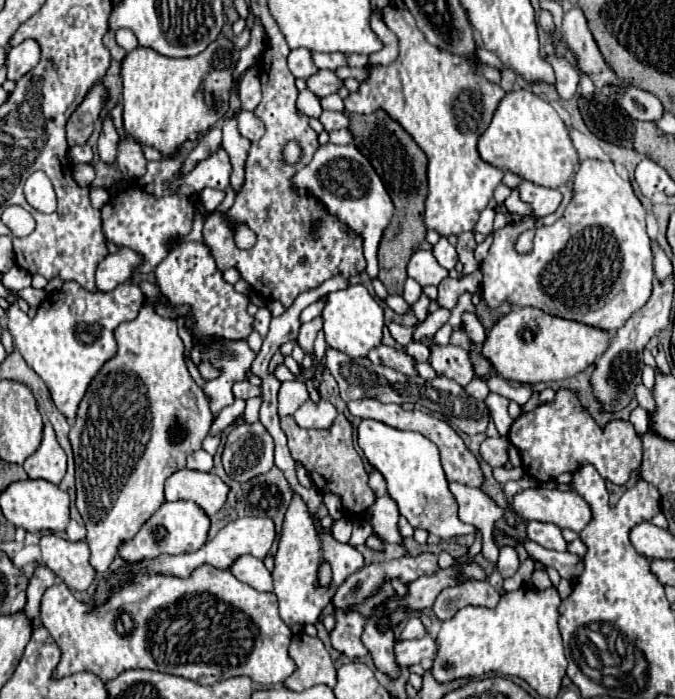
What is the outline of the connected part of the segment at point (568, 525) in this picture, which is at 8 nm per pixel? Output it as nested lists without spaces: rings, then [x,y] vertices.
[[[533,487],[515,495],[515,513],[525,521],[545,521],[571,531],[581,531],[593,519],[589,503],[575,491]]]

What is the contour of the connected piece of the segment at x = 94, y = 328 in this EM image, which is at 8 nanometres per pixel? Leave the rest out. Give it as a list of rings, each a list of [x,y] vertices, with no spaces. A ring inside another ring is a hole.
[[[71,281],[65,283],[61,291],[49,295],[33,319],[29,319],[27,313],[23,313],[15,303],[9,307],[9,333],[13,335],[17,349],[33,367],[33,371],[45,381],[57,409],[67,419],[75,419],[77,405],[83,399],[91,379],[101,369],[101,365],[115,355],[115,327],[123,321],[135,319],[143,303],[145,295],[131,281],[117,285],[109,293],[89,293]],[[79,299],[85,301],[83,313],[77,311]]]

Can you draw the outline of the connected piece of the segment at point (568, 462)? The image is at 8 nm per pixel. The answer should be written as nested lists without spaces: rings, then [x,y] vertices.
[[[571,387],[557,389],[551,403],[538,405],[515,419],[509,431],[509,441],[519,449],[525,475],[539,483],[547,483],[561,473],[575,473],[589,463],[605,481],[625,485],[631,473],[641,467],[643,457],[643,441],[631,421],[613,419],[605,427],[599,427],[579,401],[577,391]]]

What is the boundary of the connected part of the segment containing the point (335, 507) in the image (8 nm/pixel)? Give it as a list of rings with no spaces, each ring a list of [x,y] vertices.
[[[323,495],[323,502],[326,504],[329,514],[333,519],[339,519],[340,516],[340,498],[337,495]]]

